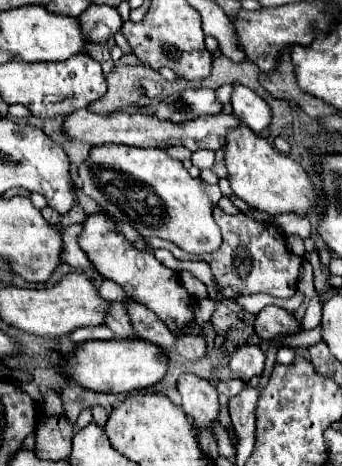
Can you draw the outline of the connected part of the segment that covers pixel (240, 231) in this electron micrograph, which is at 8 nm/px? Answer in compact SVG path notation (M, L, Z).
M214 207L214 219L220 229L224 229L224 241L214 253L200 253L192 255L176 247L174 243L166 243L164 239L148 239L152 249L168 249L176 259L192 259L192 261L206 261L210 263L216 281L224 289L226 297L234 295L252 295L252 293L268 293L274 297L290 299L296 293L296 279L300 273L302 257L294 255L284 241L284 233L270 225L254 221L252 217L238 213L228 215L220 207Z

